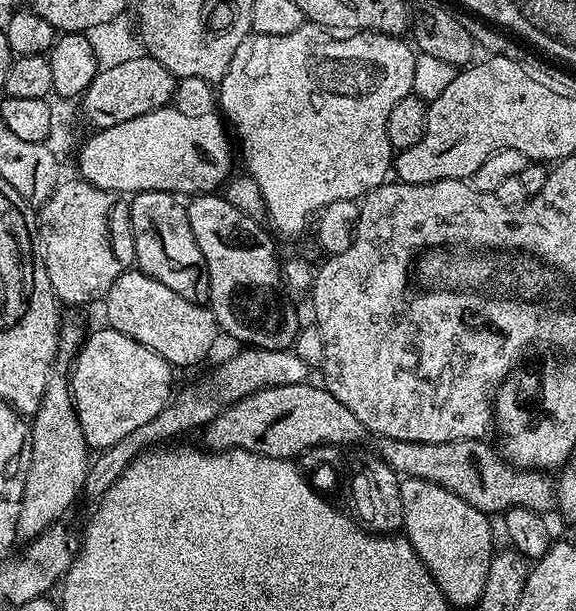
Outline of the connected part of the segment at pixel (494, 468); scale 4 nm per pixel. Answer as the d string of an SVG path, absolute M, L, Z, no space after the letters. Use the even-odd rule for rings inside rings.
M384 435L374 440L373 450L380 455L400 477L433 481L449 493L457 493L473 509L484 511L488 517L498 516L511 507L547 513L556 506L556 484L550 474L528 471L508 463L494 446L483 439L458 439L448 443L418 443L397 441ZM496 514L496 515L495 515Z

